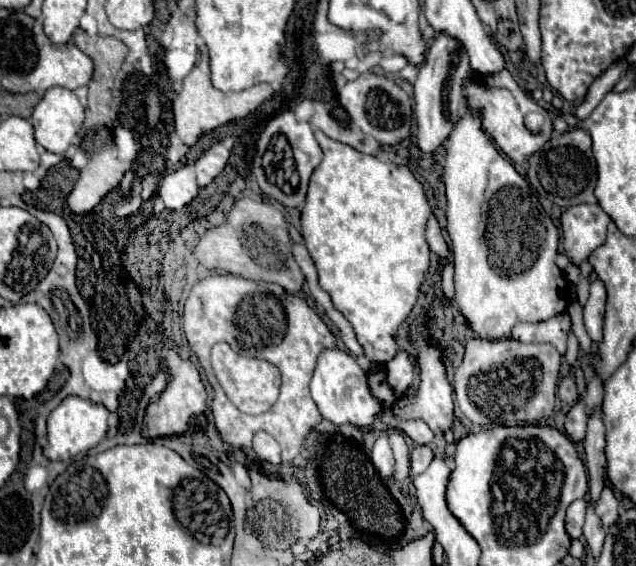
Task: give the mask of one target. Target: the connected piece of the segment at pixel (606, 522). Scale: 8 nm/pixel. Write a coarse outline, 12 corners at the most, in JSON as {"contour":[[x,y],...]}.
{"contour":[[604,487],[596,513],[604,527],[618,519],[618,501]]}

